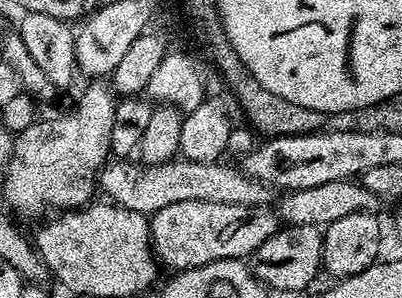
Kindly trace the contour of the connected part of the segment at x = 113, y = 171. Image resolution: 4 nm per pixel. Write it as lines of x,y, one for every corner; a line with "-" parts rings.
110,160
100,171
100,190
107,194
103,195
111,203
147,216
160,208
168,208
168,204
180,204
180,200
208,200
237,206
260,206
270,202
271,187
255,182
242,173
237,165
222,165
221,161
171,160
148,166
134,160

